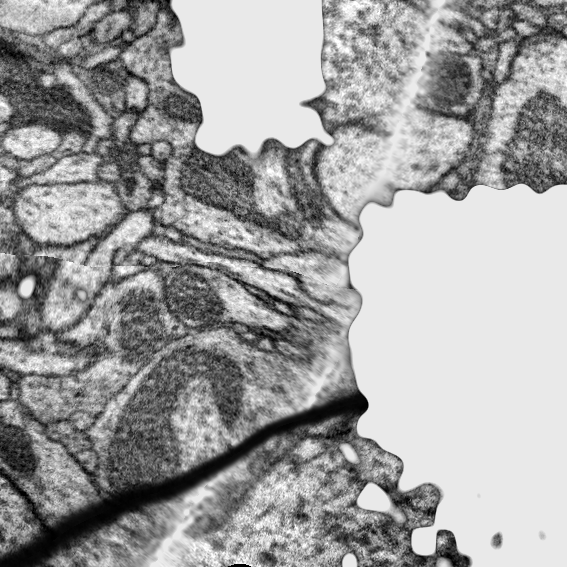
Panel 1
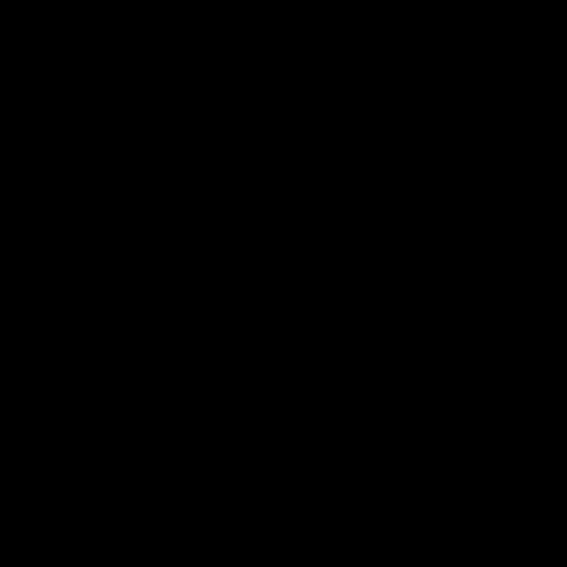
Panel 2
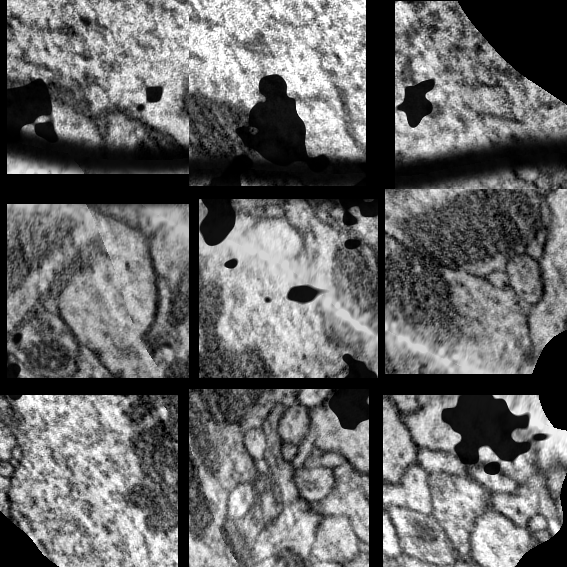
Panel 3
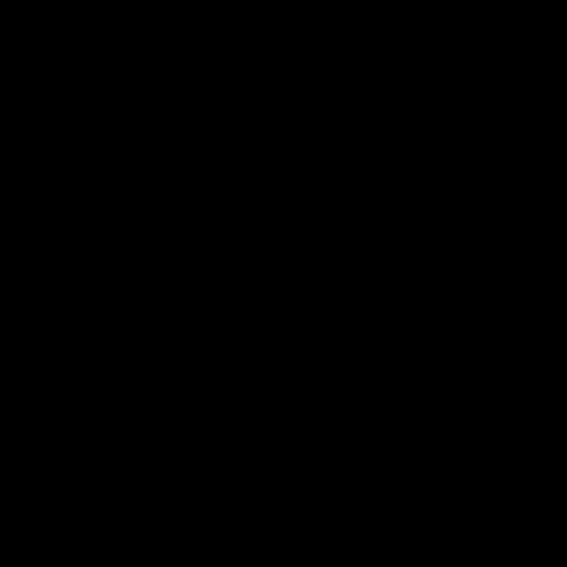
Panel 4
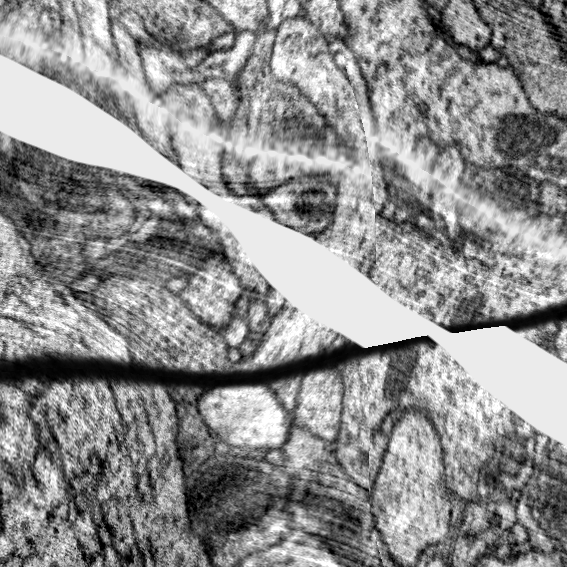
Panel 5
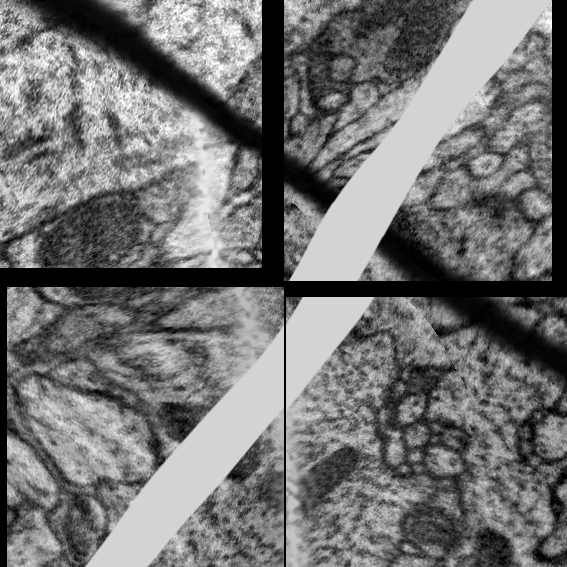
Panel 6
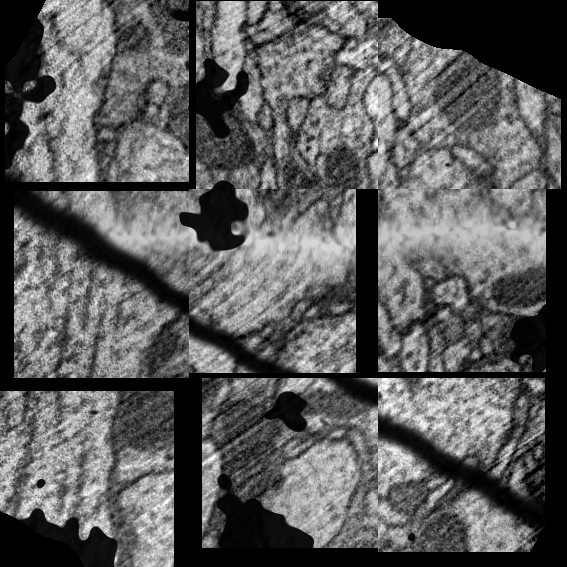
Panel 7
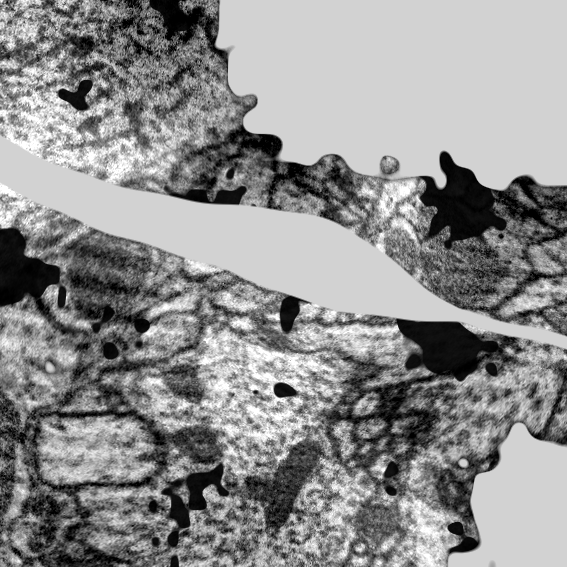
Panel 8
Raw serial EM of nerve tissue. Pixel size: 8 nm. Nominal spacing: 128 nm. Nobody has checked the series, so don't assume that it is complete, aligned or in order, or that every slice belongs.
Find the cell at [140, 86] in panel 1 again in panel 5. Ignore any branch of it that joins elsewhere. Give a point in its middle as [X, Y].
[450, 166]

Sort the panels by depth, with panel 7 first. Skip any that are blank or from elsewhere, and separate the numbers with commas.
7, 5, 6, 8, 3, 1

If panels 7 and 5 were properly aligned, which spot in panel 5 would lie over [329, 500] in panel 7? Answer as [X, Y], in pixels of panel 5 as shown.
[428, 505]

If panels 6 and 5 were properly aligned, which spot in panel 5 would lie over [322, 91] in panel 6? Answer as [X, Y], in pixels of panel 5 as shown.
[118, 261]

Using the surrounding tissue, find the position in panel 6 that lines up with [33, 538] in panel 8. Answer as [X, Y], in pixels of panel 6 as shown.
[76, 539]

